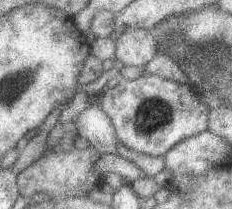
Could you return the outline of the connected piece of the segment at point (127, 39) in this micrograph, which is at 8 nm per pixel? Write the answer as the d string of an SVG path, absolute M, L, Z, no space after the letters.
M144 28L128 29L115 42L115 58L124 66L144 67L158 52L153 31Z

